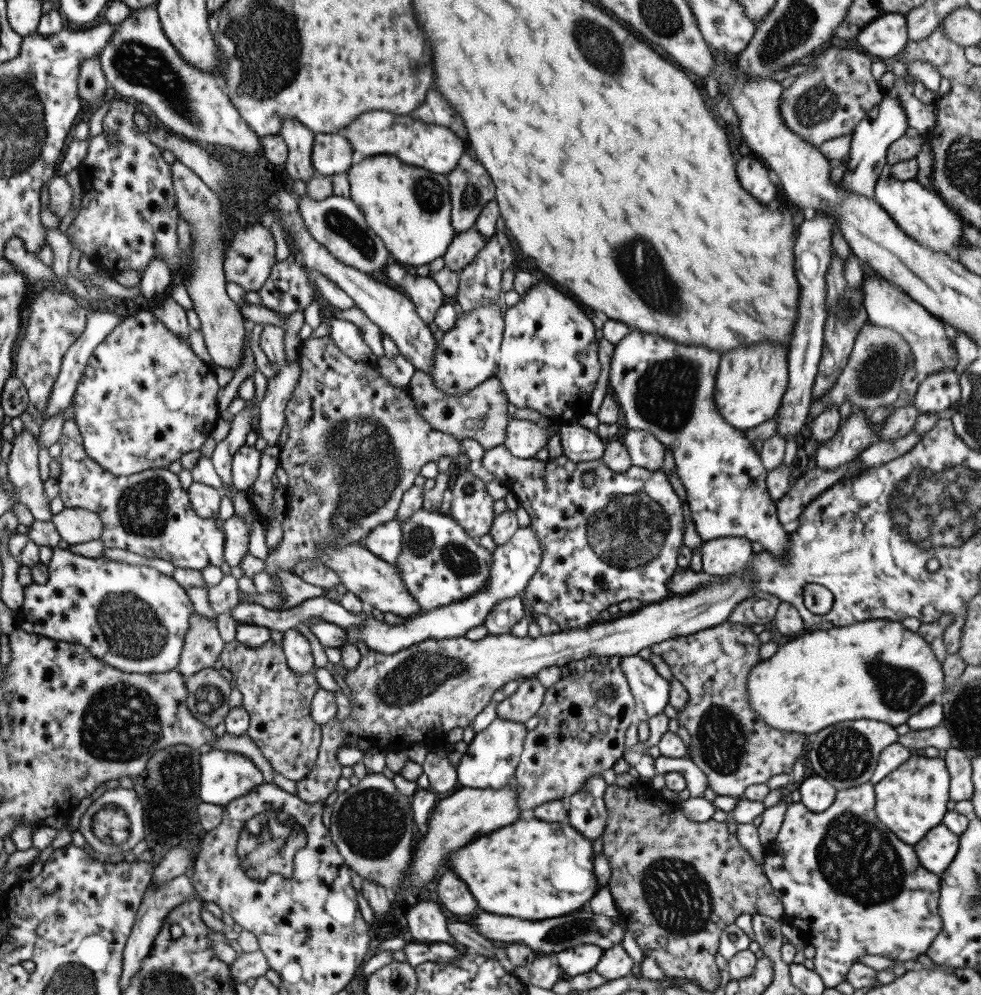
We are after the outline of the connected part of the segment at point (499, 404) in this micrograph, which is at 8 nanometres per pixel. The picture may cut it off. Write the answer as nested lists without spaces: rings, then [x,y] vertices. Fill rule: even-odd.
[[[415,371],[406,386],[410,392],[415,410],[419,416],[430,424],[430,427],[439,432],[450,434],[458,440],[470,438],[475,440],[485,449],[490,449],[503,444],[505,427],[509,417],[507,415],[506,394],[501,383],[494,376],[484,380],[461,396],[447,396],[434,387],[430,376],[421,371]]]

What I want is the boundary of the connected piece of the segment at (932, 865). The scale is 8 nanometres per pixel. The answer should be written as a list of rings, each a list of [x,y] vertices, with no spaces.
[[[939,823],[931,827],[913,847],[918,863],[926,871],[939,876],[955,856],[958,836]]]

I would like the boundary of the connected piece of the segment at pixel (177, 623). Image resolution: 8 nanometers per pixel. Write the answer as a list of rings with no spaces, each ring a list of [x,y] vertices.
[[[54,547],[46,564],[47,579],[38,585],[24,587],[22,605],[16,612],[17,628],[50,640],[73,643],[84,647],[89,655],[121,672],[157,674],[176,668],[185,634],[189,632],[189,616],[195,612],[185,589],[171,577],[145,565],[129,565],[105,557],[87,558]]]

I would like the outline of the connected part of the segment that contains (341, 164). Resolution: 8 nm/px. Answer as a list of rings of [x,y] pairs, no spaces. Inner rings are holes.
[[[340,132],[334,134],[316,133],[311,150],[311,168],[317,175],[329,177],[346,173],[351,165],[352,150],[349,142]]]

